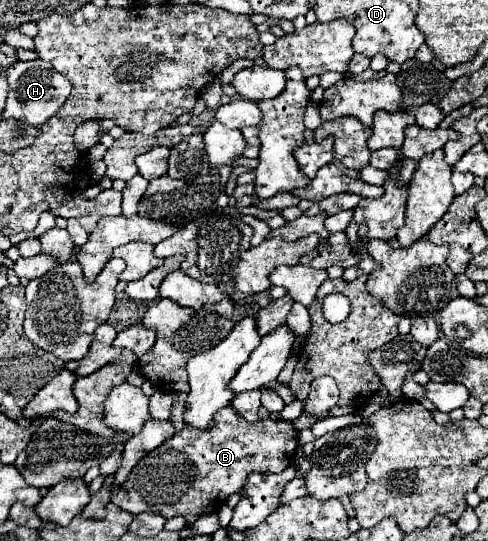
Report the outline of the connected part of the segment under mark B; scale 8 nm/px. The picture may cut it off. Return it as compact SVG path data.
M232 406L214 416L210 430L184 426L180 434L144 456L130 472L124 486L116 490L112 502L130 512L160 512L166 518L186 516L192 524L198 516L218 512L232 492L238 492L250 472L282 472L294 460L298 430L288 420L248 422Z

